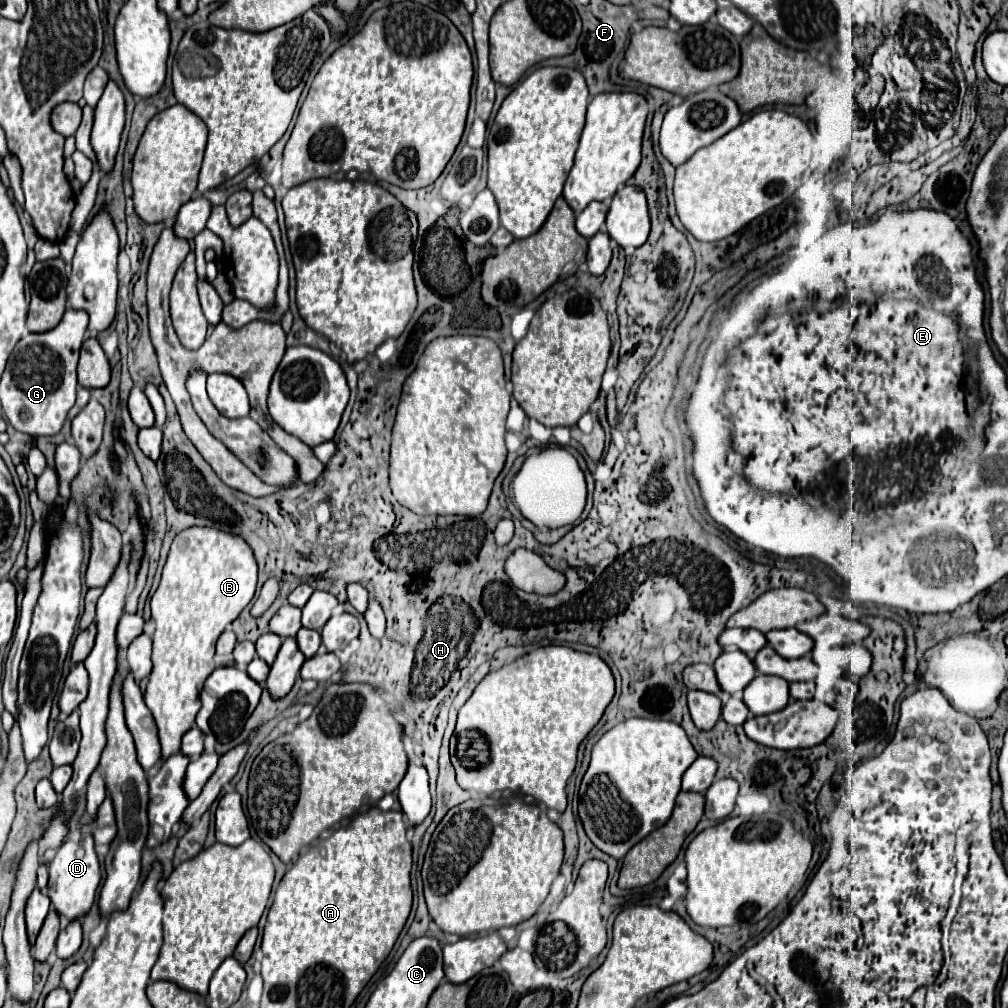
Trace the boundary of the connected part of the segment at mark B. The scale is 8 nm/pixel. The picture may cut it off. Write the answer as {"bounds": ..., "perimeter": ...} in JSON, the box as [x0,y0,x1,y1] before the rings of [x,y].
{"bounds":[144,527,258,761],"perimeter":[[[196,527],[174,537],[160,585],[150,601],[156,623],[154,665],[144,691],[144,703],[158,727],[162,761],[180,751],[182,735],[194,725],[200,709],[200,689],[216,669],[214,645],[226,625],[254,597],[256,577],[258,565],[252,549],[236,535]]]}

